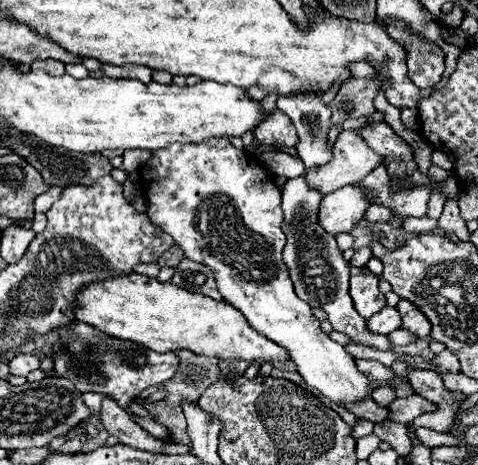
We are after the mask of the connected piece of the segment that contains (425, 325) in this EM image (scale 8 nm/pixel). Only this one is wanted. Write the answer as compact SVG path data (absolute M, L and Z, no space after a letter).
M400 299L396 309L402 315L402 327L404 329L410 329L418 337L428 337L430 335L430 329L432 329L430 321L424 317L424 313L420 313L420 309L416 309L416 305L412 305L406 299Z

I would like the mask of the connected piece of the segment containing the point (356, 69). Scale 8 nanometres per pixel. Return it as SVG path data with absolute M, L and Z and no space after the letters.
M357 61L349 65L350 72L355 78L368 78L375 80L375 69L364 61Z

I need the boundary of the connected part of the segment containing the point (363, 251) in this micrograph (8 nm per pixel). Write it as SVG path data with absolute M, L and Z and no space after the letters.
M366 245L366 247L360 247L360 249L354 251L354 257L350 259L350 263L356 265L356 267L366 267L366 263L368 263L370 257L372 257L372 251L370 251L370 247Z

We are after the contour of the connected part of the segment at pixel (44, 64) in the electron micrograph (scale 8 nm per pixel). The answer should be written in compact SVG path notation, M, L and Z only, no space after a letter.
M40 59L40 61L34 61L30 67L32 69L44 69L44 71L54 73L54 75L64 75L66 73L64 63L62 61L56 61L56 59L44 59L44 61Z

